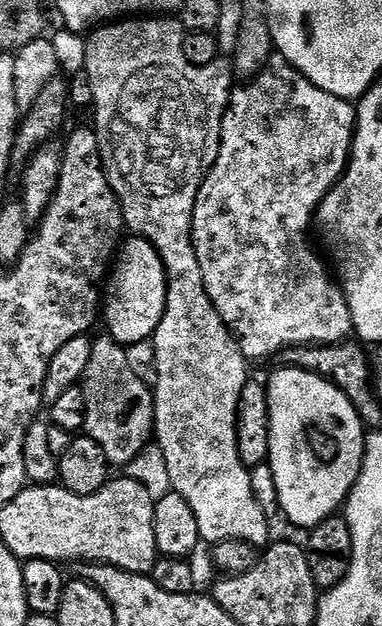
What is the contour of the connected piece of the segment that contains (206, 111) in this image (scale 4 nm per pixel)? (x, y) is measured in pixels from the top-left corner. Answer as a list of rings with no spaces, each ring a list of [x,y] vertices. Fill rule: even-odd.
[[[127,17],[122,21],[112,21],[106,25],[100,25],[90,32],[91,40],[87,43],[87,71],[86,78],[90,79],[91,87],[95,91],[95,101],[93,112],[95,111],[95,120],[93,126],[95,132],[99,135],[99,150],[103,156],[103,167],[107,170],[107,179],[114,189],[115,195],[119,198],[119,205],[123,209],[124,220],[129,224],[136,236],[149,240],[159,251],[163,258],[163,264],[167,270],[167,311],[161,317],[161,325],[155,331],[153,342],[156,349],[155,370],[159,374],[159,379],[153,386],[155,396],[155,429],[154,438],[157,440],[157,446],[163,451],[165,461],[168,462],[169,477],[171,486],[176,493],[185,497],[189,505],[194,510],[199,525],[200,536],[207,537],[211,535],[210,542],[217,544],[222,539],[240,539],[249,541],[260,549],[266,548],[272,542],[271,523],[272,520],[265,513],[265,509],[259,503],[259,496],[254,489],[254,483],[251,480],[251,471],[241,461],[239,452],[239,402],[243,396],[245,385],[249,381],[247,375],[247,366],[249,360],[243,354],[238,342],[231,330],[223,324],[223,319],[217,313],[209,293],[205,289],[205,281],[201,277],[201,265],[197,261],[195,245],[191,241],[191,226],[195,216],[195,202],[199,196],[199,190],[203,188],[203,183],[207,179],[207,174],[211,172],[211,167],[217,161],[219,156],[219,146],[223,140],[223,114],[227,111],[228,99],[231,98],[233,90],[233,75],[230,70],[223,71],[219,79],[214,75],[211,67],[198,67],[185,57],[185,41],[188,32],[185,30],[182,22],[175,17]]]

